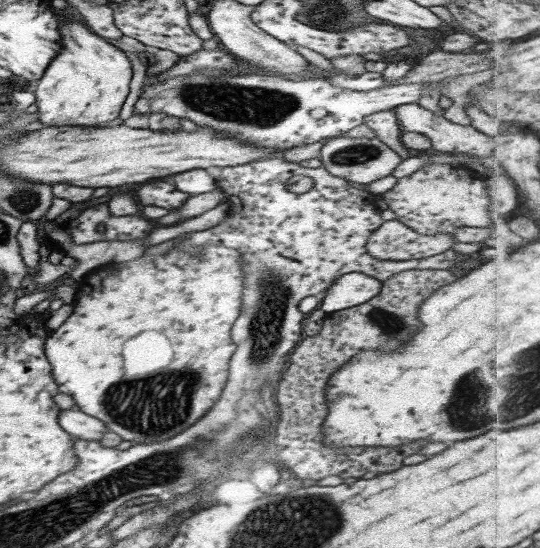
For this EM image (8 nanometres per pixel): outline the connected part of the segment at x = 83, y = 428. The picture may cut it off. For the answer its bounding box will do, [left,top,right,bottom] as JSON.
[58,410,106,442]

